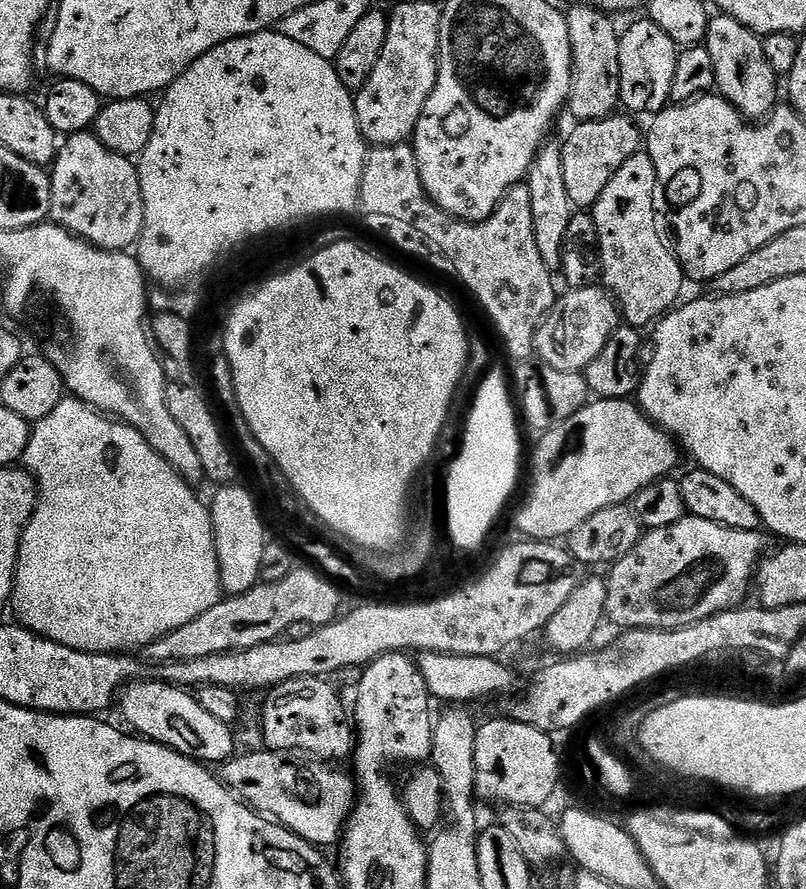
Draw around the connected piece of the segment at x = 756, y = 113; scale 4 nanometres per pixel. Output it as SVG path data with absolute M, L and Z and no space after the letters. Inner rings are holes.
M716 14L708 21L708 33L703 42L714 64L715 91L748 122L759 122L777 107L778 78L766 62L764 41L734 18Z

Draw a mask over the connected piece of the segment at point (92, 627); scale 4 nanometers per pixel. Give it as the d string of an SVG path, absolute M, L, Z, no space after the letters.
M65 398L46 414L46 418L35 421L28 433L28 445L24 450L22 464L36 478L36 508L20 536L20 548L16 554L16 587L12 590L11 607L16 608L15 619L23 627L44 636L55 644L70 646L83 652L127 653L130 648L143 650L158 638L170 634L170 630L178 630L178 626L186 626L198 614L210 610L210 606L220 603L222 589L220 572L216 569L216 547L212 541L212 513L195 496L189 486L157 452L150 447L144 436L136 428L129 427L105 413L96 411L88 404L75 398Z

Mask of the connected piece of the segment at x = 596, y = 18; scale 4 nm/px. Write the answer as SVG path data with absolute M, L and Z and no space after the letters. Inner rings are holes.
M577 4L571 11L568 10L565 17L567 34L570 36L572 62L570 94L566 108L569 114L571 112L575 117L575 121L598 121L610 116L620 104L619 31L605 13L583 4Z

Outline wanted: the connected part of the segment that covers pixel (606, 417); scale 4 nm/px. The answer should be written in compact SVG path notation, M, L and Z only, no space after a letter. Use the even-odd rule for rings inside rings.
M593 399L537 440L540 441L532 452L532 469L526 472L528 493L516 508L516 528L521 537L545 542L563 541L590 514L598 514L598 510L615 504L627 505L638 490L655 480L671 477L681 456L676 441L663 428L657 428L631 399Z

